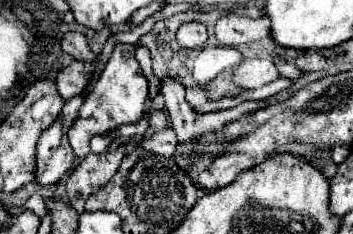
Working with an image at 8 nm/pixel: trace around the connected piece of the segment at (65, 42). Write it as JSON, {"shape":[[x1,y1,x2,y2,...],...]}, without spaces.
{"shape":[[66,33,60,45,62,51,72,55,76,61,92,61,94,59,94,53,90,51,86,37,82,33]]}

